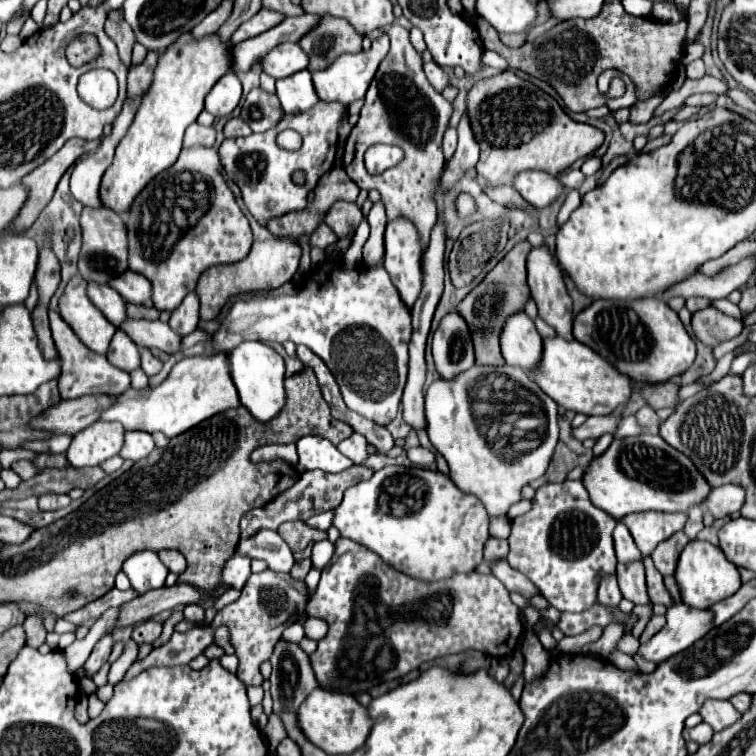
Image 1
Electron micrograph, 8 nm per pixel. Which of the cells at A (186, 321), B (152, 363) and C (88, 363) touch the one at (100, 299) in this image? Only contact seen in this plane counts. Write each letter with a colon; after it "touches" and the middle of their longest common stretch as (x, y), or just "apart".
A: apart
B: apart
C: apart

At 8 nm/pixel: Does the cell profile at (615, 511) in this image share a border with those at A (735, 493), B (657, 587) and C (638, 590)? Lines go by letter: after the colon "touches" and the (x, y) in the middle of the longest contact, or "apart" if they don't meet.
A: touches (706, 495)
B: apart
C: apart

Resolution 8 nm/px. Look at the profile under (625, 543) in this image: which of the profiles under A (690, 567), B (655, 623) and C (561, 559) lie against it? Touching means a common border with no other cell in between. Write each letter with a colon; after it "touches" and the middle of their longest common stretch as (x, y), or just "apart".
A: apart
B: apart
C: touches (613, 543)

